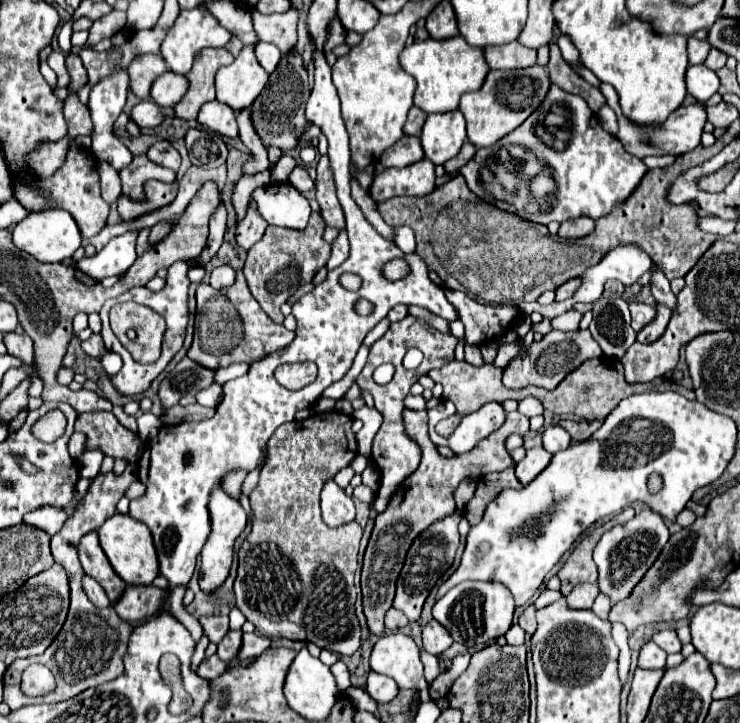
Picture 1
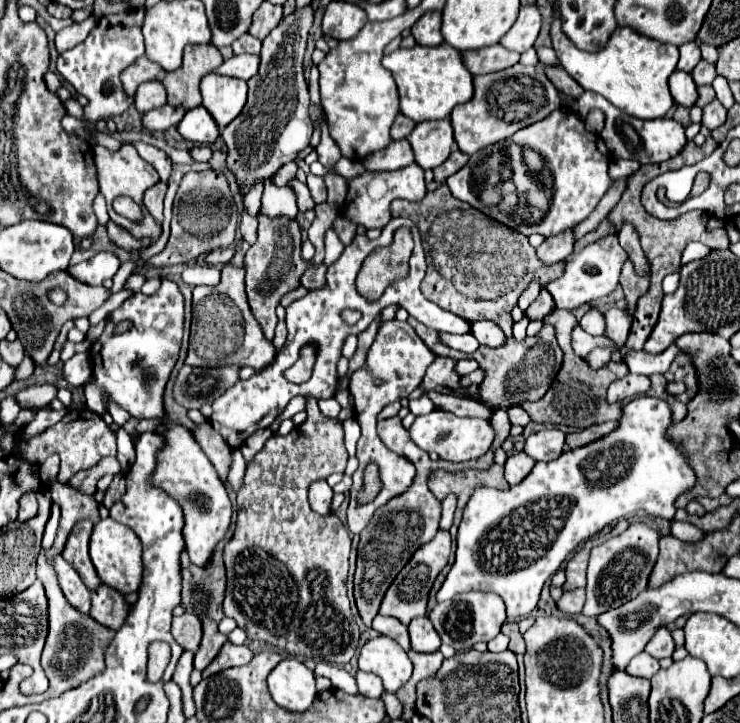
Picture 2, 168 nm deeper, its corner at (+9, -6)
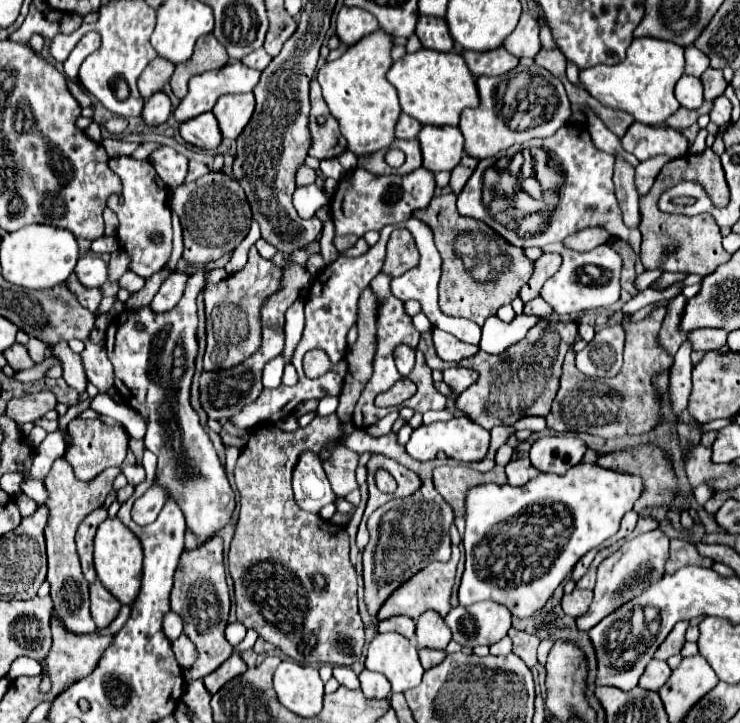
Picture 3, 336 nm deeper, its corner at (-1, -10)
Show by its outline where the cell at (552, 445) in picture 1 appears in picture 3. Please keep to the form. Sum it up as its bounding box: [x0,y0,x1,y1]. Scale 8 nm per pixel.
[530,434,586,474]

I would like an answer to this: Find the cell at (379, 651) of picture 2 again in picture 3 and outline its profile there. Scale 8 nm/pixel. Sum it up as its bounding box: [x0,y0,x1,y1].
[366,632,424,692]

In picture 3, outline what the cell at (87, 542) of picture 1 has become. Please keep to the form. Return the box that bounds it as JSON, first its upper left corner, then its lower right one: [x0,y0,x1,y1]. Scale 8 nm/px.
[76,508,108,582]

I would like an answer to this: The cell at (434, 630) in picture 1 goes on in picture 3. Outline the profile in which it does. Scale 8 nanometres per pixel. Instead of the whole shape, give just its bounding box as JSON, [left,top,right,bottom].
[416,610,452,650]

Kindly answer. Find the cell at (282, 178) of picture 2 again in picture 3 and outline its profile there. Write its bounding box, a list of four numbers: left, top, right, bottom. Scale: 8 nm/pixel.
[296,166,316,186]

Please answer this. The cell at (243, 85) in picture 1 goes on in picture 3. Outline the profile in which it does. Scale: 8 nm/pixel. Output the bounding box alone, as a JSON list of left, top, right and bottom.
[212,94,254,140]

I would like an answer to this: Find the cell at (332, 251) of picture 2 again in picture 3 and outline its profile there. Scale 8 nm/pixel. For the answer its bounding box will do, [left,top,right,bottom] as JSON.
[330,168,434,236]

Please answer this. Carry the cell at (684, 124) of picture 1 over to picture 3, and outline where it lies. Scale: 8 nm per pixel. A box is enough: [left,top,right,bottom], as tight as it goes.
[622,122,690,162]

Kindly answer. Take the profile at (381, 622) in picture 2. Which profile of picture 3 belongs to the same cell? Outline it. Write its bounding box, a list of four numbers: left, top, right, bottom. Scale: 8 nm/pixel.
[378,616,414,640]

